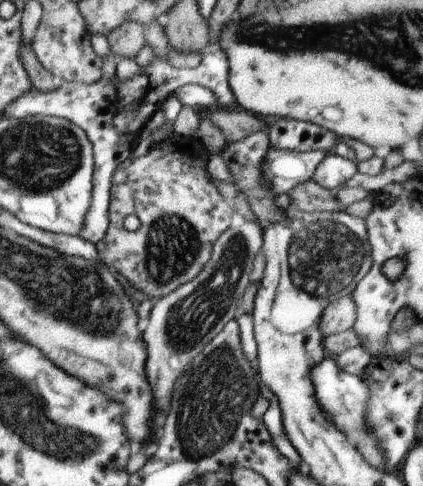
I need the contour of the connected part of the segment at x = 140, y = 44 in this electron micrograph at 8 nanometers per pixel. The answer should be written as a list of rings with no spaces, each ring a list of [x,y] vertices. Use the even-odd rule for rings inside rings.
[[[125,22],[123,26],[116,28],[108,39],[112,52],[116,58],[130,58],[136,60],[147,44],[145,38],[146,26],[138,22]]]

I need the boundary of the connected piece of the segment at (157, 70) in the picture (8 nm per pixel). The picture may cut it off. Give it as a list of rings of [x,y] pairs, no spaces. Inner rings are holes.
[[[219,47],[207,51],[199,68],[177,68],[168,59],[157,58],[147,68],[141,67],[141,72],[131,80],[119,80],[116,75],[113,80],[99,80],[95,84],[82,82],[67,82],[55,92],[39,92],[35,87],[11,106],[5,108],[4,116],[26,118],[31,115],[55,116],[69,119],[88,132],[94,148],[96,160],[95,179],[93,180],[93,202],[88,215],[85,216],[85,226],[79,237],[87,242],[97,244],[107,236],[110,226],[110,207],[112,204],[113,178],[117,168],[133,154],[133,150],[141,142],[141,132],[145,130],[149,118],[163,109],[168,97],[183,86],[200,84],[215,92],[218,107],[231,110],[239,108],[235,93],[229,86],[229,58]]]

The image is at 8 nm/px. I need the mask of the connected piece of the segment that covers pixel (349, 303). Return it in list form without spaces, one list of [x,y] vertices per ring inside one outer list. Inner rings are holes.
[[[352,296],[332,302],[321,319],[321,332],[325,337],[353,329],[356,322],[356,303]]]

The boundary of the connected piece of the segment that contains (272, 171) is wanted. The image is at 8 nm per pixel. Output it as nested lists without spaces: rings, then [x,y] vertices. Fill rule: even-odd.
[[[272,148],[264,163],[265,180],[283,199],[297,185],[313,179],[315,170],[328,154],[321,149],[301,153]]]

